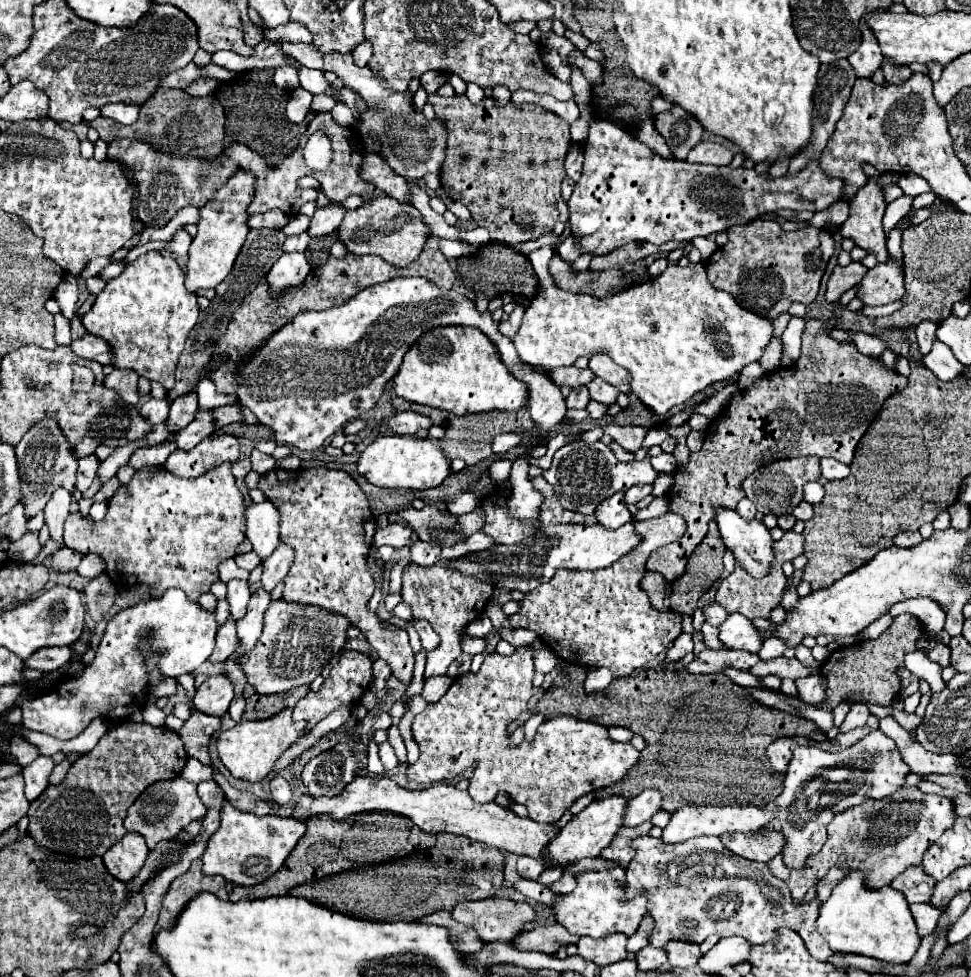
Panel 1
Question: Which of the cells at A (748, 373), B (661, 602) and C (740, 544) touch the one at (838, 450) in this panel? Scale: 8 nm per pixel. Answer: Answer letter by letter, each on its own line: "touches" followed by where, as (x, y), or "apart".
A: touches (752, 382)
B: touches (658, 573)
C: touches (722, 507)

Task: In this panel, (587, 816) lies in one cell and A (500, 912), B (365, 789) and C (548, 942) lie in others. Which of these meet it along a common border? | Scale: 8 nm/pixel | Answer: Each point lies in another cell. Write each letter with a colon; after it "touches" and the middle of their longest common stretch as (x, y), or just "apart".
A: apart
B: touches (547, 844)
C: apart

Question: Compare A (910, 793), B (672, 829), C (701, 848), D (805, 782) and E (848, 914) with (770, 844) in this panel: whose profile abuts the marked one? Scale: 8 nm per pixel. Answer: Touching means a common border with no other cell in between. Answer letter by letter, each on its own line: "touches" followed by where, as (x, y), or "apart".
A: touches (773, 857)
B: touches (740, 832)
C: touches (739, 855)
D: touches (777, 831)
E: apart

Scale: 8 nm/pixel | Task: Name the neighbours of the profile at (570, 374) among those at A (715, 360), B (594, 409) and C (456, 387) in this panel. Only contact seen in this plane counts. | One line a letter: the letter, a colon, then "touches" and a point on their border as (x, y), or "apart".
A: touches (561, 366)
B: apart
C: apart

